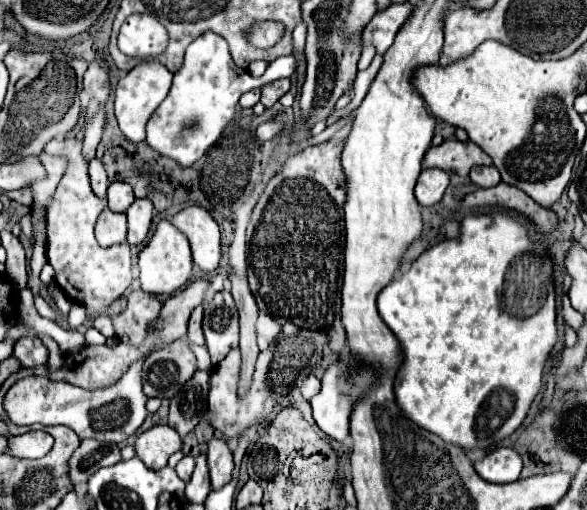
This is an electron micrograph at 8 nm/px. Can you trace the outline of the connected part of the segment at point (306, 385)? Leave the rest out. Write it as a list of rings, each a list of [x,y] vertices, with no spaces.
[[[313,374],[307,376],[307,378],[301,382],[301,394],[303,394],[305,400],[311,400],[319,390],[321,390],[321,382],[319,382]]]

